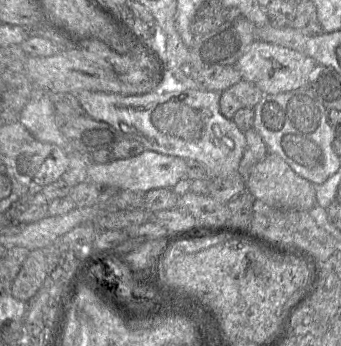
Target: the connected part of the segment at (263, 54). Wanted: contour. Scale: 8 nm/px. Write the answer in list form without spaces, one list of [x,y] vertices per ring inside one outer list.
[[[255,40],[238,62],[229,66],[236,67],[242,80],[251,82],[265,94],[280,94],[306,86],[309,75],[317,65],[314,59],[296,50]]]

